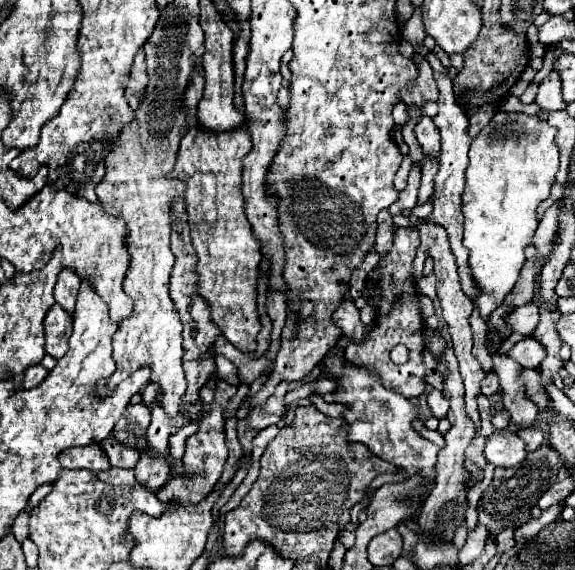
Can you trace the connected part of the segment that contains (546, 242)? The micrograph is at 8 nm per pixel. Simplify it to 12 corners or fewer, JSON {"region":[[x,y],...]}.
{"region":[[553,203],[545,211],[537,227],[537,245],[541,263],[557,233],[557,207]]}

